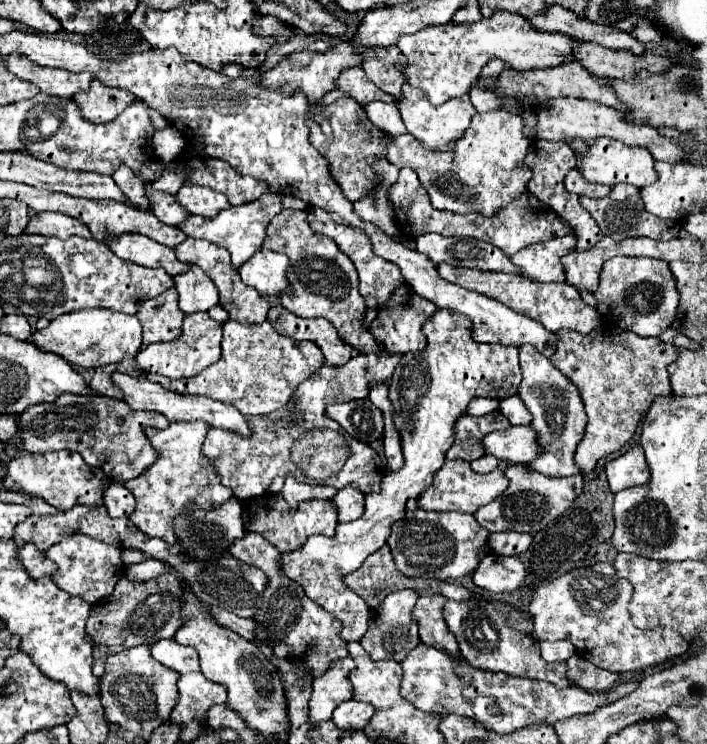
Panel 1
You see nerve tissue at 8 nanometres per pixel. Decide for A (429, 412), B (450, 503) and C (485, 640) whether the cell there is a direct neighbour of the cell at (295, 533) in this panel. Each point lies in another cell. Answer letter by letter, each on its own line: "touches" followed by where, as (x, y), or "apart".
A: touches (311, 536)
B: apart
C: apart

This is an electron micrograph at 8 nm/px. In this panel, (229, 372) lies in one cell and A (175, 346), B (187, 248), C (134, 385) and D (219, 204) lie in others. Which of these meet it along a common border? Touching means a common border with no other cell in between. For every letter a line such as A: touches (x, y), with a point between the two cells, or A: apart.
A: touches (200, 371)
B: touches (246, 323)
C: touches (195, 394)
D: apart

